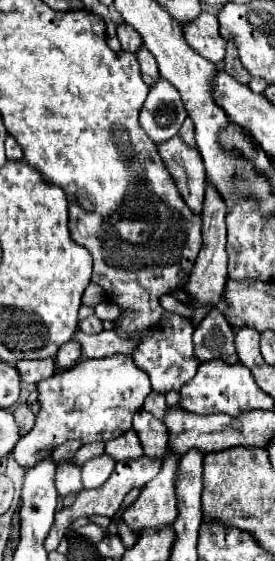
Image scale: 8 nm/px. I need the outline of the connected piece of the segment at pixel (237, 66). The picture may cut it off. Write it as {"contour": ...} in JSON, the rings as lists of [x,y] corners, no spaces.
{"contour":[[[227,43],[227,55],[225,55],[225,71],[233,77],[233,79],[237,79],[239,83],[243,83],[243,85],[249,85],[249,81],[251,81],[251,75],[249,75],[249,71],[239,63],[239,55],[237,55],[237,51],[235,51],[235,43]]]}

